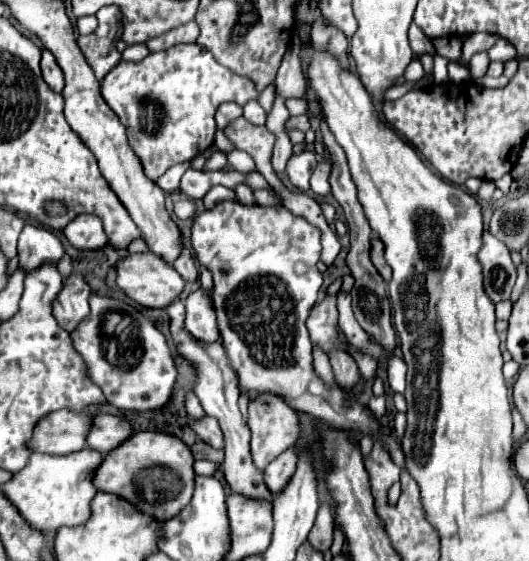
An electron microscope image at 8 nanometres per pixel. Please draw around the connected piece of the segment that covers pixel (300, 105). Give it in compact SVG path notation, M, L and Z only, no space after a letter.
M290 97L284 101L290 115L306 115L308 113L308 99L306 97Z

